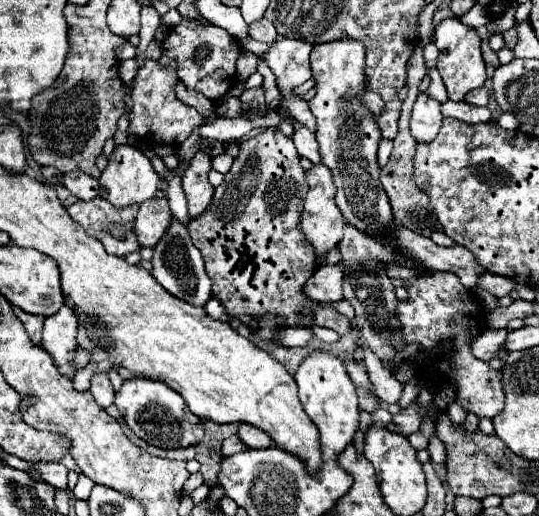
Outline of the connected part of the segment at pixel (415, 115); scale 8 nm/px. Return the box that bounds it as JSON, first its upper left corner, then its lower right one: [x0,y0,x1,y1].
[411,93,443,143]

